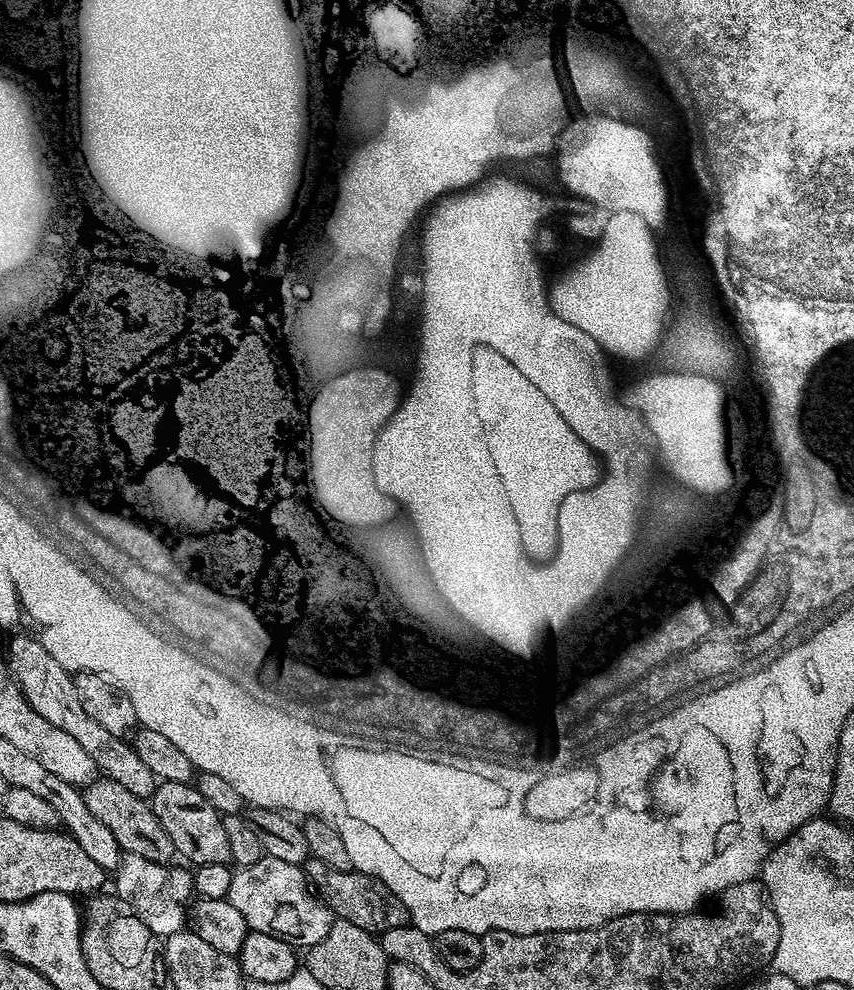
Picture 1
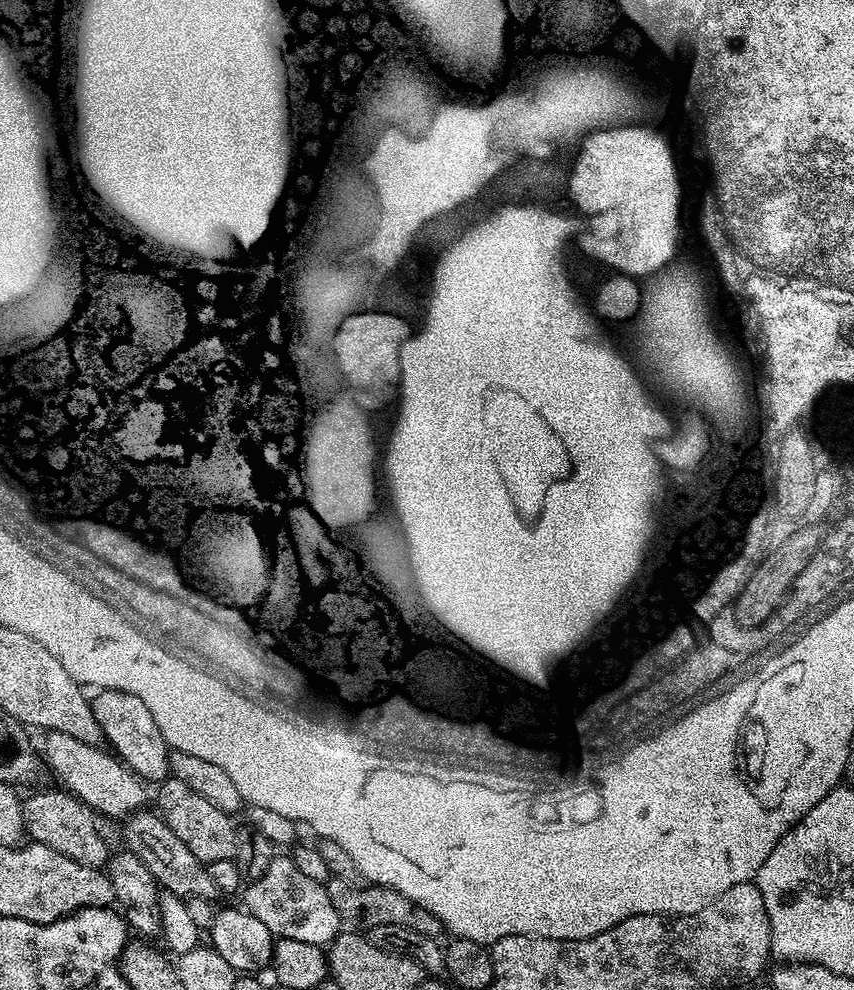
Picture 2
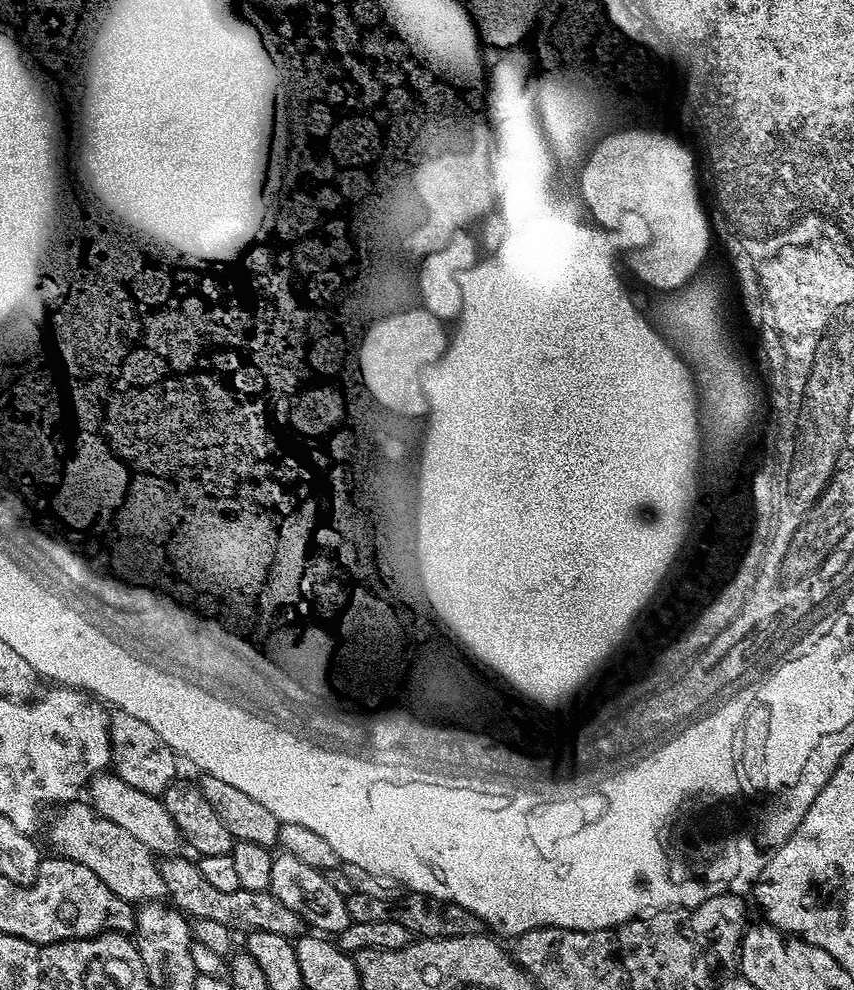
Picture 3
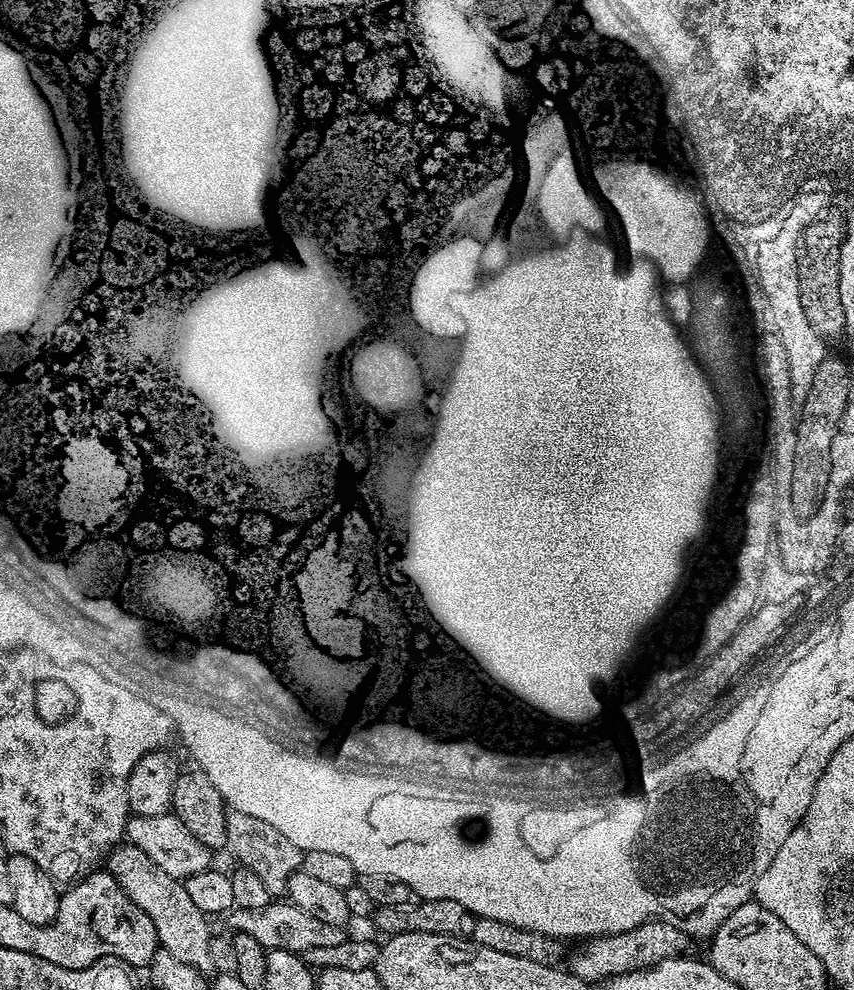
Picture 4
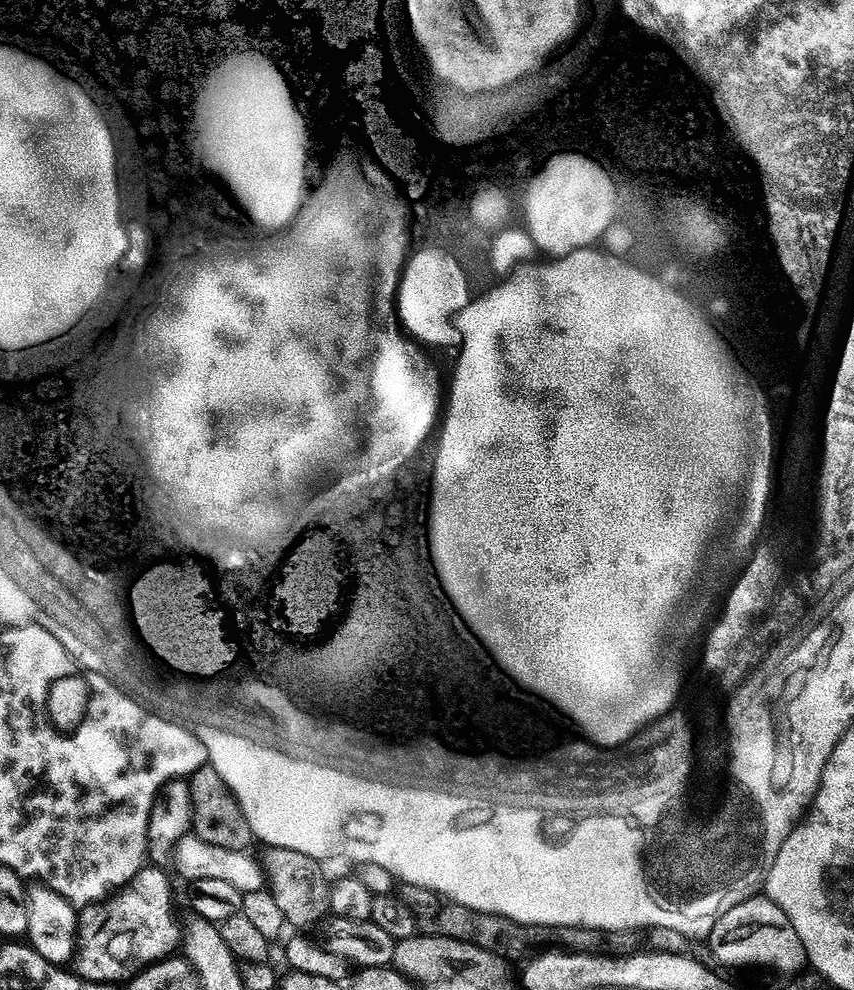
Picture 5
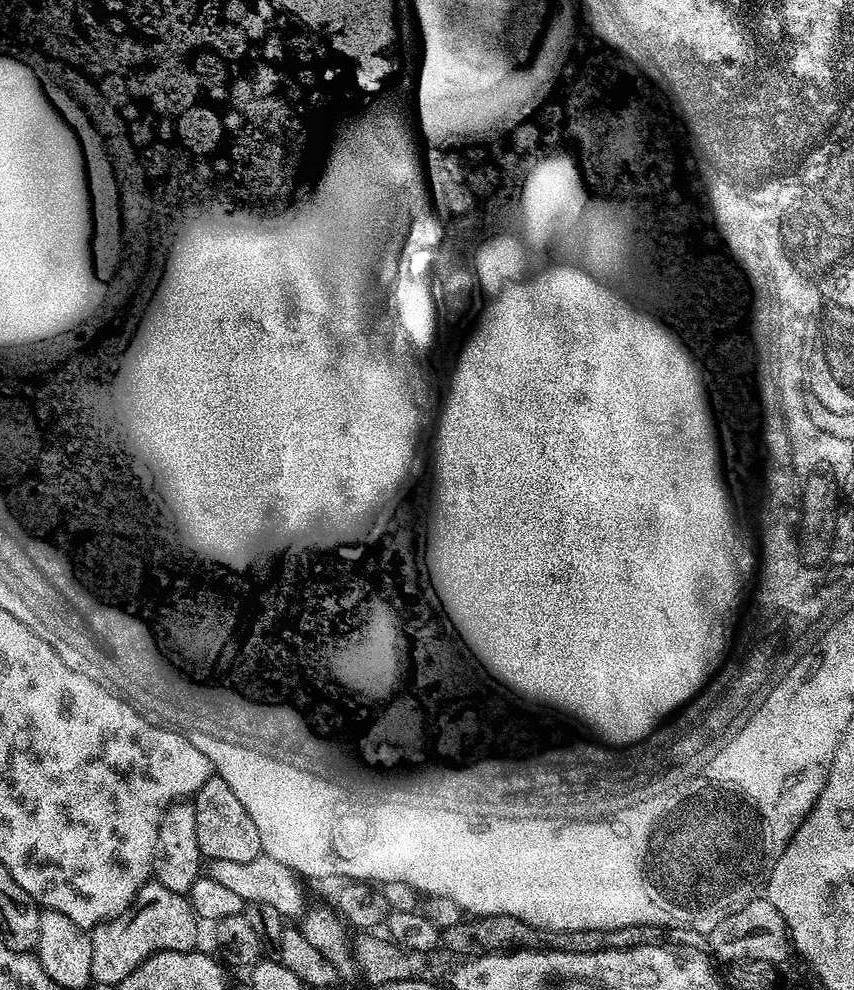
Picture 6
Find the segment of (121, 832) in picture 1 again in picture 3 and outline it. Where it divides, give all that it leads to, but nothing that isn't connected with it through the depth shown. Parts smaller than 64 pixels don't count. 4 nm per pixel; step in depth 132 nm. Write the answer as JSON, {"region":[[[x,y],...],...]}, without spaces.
{"region":[[[161,859],[159,861],[160,873],[166,882],[171,903],[189,917],[195,918],[197,921],[210,919],[212,922],[222,923],[236,934],[239,932],[241,934],[265,932],[296,938],[305,931],[304,919],[294,910],[287,908],[278,898],[274,898],[271,891],[251,892],[242,888],[233,892],[214,890],[214,886],[210,886],[210,882],[206,882],[206,878],[202,878],[199,863],[192,861],[191,864],[188,860],[180,859]]]}

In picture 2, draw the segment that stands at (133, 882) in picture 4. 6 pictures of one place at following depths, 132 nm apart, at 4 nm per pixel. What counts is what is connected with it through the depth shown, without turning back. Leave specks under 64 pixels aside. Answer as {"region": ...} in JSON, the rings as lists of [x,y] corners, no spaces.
{"region":[[[59,791],[36,792],[33,796],[23,797],[22,822],[27,839],[42,846],[50,846],[50,850],[58,850],[58,854],[66,854],[66,858],[74,858],[74,862],[91,868],[107,865],[110,859],[108,840],[96,825],[97,813],[87,808],[71,792]]]}

